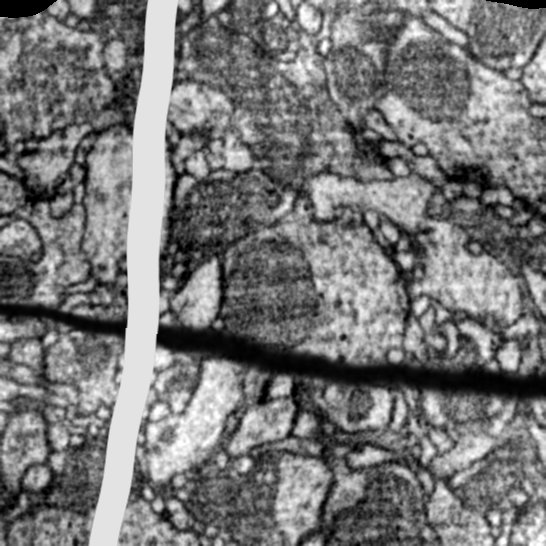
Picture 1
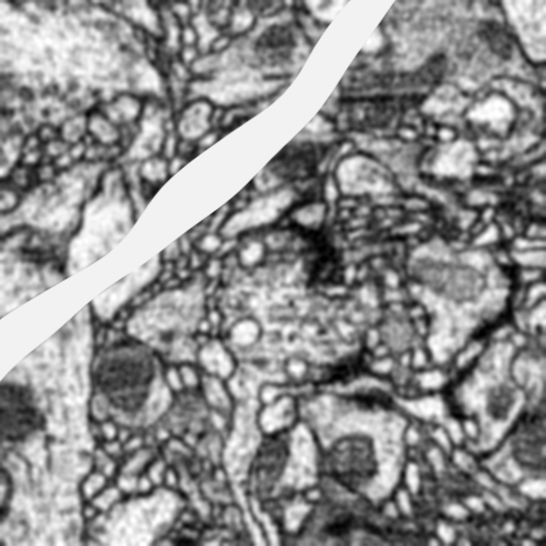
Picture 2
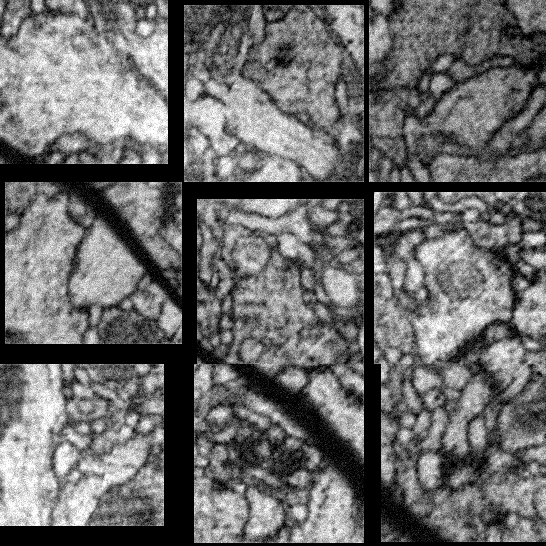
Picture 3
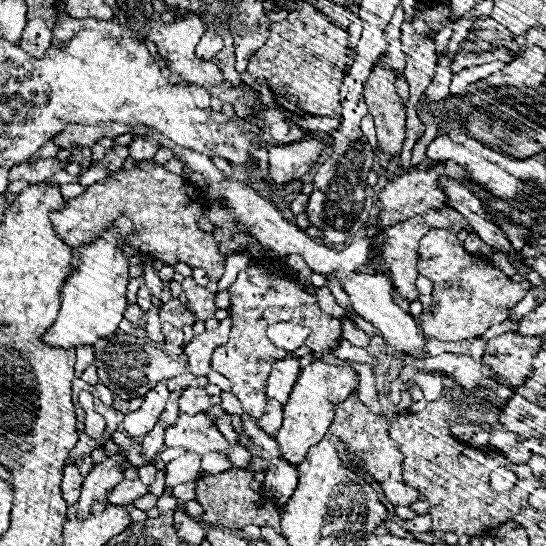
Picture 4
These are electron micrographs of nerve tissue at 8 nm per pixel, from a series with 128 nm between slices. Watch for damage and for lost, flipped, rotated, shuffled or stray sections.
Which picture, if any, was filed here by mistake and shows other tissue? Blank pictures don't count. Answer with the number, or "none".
none

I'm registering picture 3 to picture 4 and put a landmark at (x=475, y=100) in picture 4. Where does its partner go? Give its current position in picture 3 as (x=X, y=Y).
(x=478, y=90)

